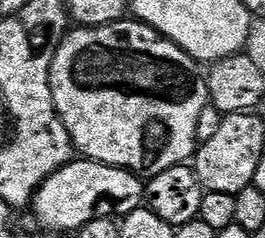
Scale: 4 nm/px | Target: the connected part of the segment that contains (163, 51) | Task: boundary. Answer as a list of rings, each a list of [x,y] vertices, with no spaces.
[[[135,18],[116,20],[112,24],[103,24],[97,28],[81,28],[69,31],[60,43],[60,49],[52,63],[52,97],[54,106],[66,126],[72,139],[72,147],[81,157],[96,160],[100,164],[109,164],[115,168],[124,168],[127,172],[134,172],[141,178],[151,178],[162,174],[162,170],[170,170],[179,164],[188,164],[193,159],[198,147],[196,131],[198,130],[198,117],[202,110],[209,107],[208,82],[203,71],[199,72],[197,61],[185,54],[174,42],[152,29],[149,24],[141,24]]]

